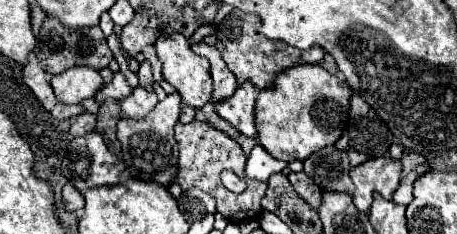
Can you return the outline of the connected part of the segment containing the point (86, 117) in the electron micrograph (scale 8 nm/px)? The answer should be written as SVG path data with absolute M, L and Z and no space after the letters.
M83 112L81 116L77 116L73 122L71 122L71 134L77 138L77 136L83 136L87 132L95 130L95 116L89 114L89 112Z

